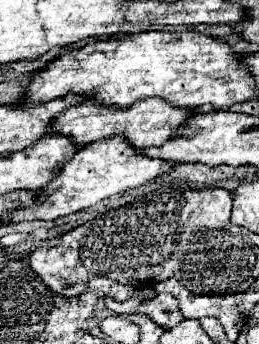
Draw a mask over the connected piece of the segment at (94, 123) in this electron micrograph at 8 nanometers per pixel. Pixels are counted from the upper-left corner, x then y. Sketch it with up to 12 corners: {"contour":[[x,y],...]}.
{"contour":[[158,98],[118,110],[78,104],[52,134],[76,146],[124,136],[134,148],[162,146],[188,110]]}

